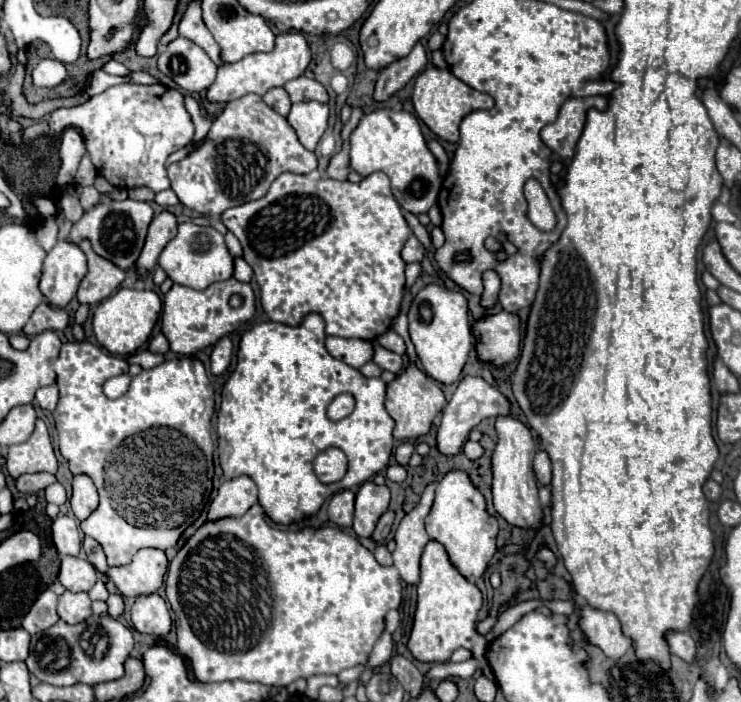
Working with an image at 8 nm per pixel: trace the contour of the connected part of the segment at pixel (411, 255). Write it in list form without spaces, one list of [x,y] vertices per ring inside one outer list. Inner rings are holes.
[[[410,236],[408,242],[404,244],[402,260],[404,260],[406,264],[410,264],[410,262],[420,262],[422,256],[424,256],[424,246],[416,240],[416,236]]]

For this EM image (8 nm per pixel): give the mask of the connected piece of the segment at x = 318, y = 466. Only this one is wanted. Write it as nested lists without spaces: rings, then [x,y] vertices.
[[[328,448],[320,452],[314,460],[314,470],[316,472],[346,472],[348,460],[342,450],[338,448]]]

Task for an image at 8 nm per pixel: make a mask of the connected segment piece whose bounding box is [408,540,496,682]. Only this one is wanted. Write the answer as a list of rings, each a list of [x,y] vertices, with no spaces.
[[[428,542],[420,562],[420,582],[418,582],[418,602],[414,624],[408,638],[408,650],[418,662],[448,662],[452,652],[462,646],[468,648],[482,665],[482,673],[488,680],[496,680],[486,658],[488,642],[476,632],[476,614],[482,608],[482,594],[476,584],[468,582],[458,570],[448,562],[444,548],[438,542]]]

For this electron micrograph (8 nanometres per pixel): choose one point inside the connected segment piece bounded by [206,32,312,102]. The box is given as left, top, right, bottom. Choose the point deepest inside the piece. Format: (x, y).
(257, 73)

